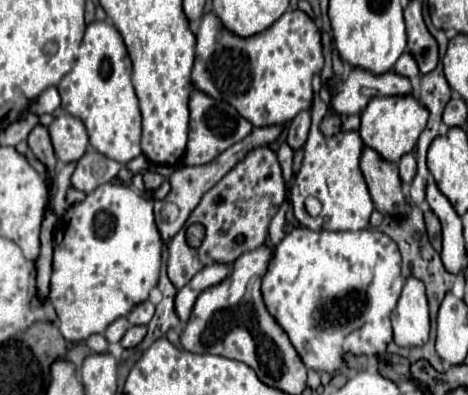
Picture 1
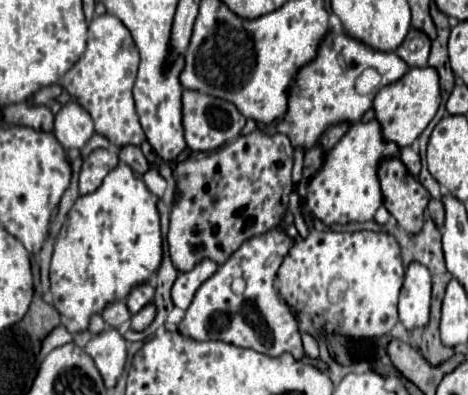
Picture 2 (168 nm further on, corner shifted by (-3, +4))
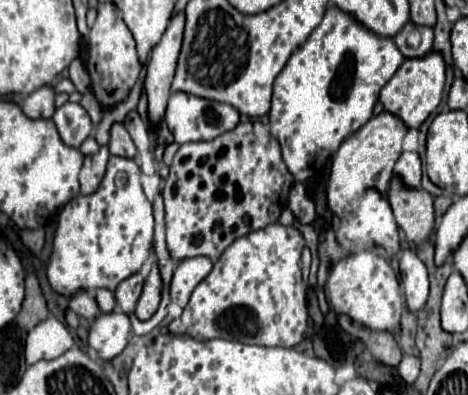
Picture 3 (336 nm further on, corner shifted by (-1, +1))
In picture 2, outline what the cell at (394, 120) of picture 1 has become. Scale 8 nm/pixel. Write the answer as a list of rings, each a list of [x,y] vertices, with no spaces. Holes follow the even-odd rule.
[[[433,66],[425,68],[409,68],[403,78],[397,82],[383,86],[373,102],[373,110],[377,120],[381,122],[385,140],[395,142],[399,148],[409,146],[433,120],[441,102],[441,88],[439,88],[439,74]]]

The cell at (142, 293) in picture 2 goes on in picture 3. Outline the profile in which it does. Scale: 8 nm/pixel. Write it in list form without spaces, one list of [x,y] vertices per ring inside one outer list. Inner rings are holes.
[[[135,273],[129,279],[125,279],[113,293],[115,299],[117,299],[119,311],[131,315],[135,311],[135,305],[139,301],[139,297],[141,297],[141,291],[143,291],[143,277],[141,277],[141,273]]]

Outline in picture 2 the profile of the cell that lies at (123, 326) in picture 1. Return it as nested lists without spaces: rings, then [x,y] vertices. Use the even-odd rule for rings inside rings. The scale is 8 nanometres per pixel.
[[[115,300],[115,302],[111,302],[111,304],[107,304],[105,306],[105,310],[101,312],[101,316],[103,316],[103,320],[107,322],[107,326],[111,326],[111,328],[117,328],[119,324],[123,324],[125,320],[129,320],[129,310],[125,308],[125,302],[123,300]]]

